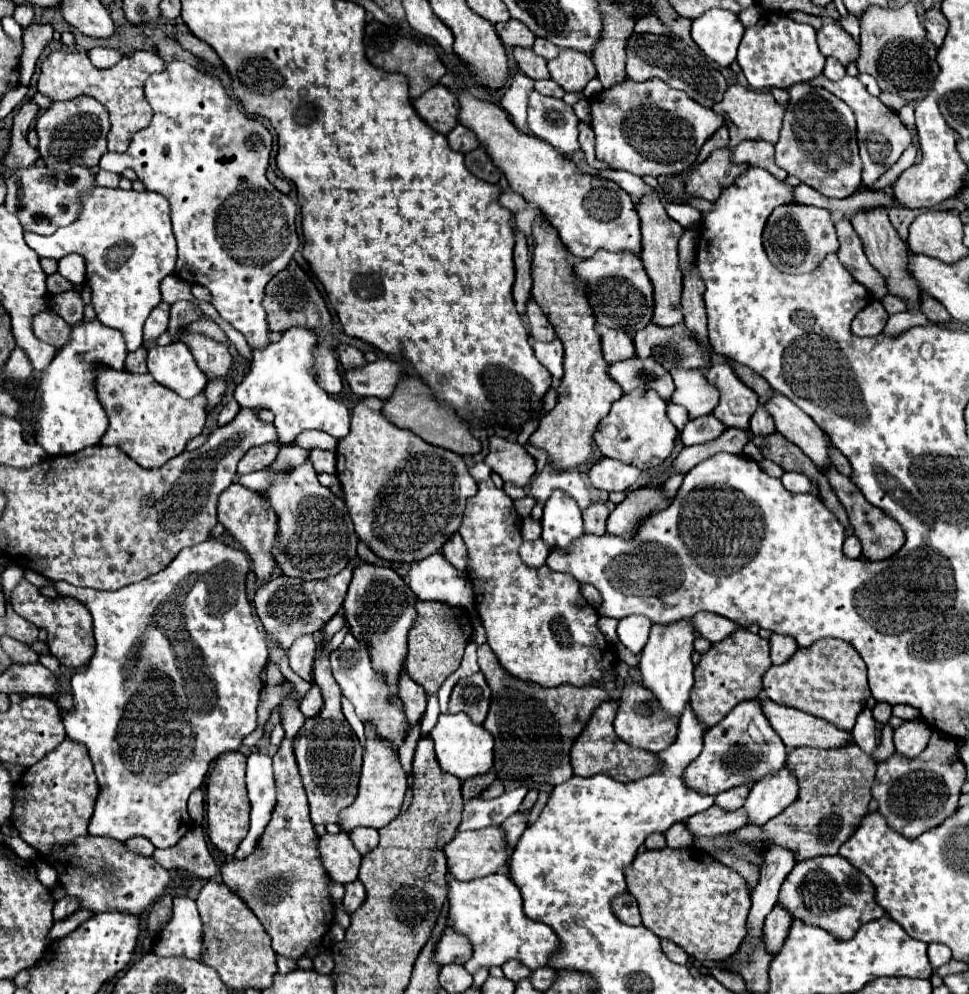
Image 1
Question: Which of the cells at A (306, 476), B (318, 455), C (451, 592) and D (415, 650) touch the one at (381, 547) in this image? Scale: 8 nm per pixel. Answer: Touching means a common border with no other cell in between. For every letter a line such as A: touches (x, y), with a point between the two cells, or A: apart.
A: touches (351, 519)
B: touches (336, 462)
C: touches (425, 558)
D: apart

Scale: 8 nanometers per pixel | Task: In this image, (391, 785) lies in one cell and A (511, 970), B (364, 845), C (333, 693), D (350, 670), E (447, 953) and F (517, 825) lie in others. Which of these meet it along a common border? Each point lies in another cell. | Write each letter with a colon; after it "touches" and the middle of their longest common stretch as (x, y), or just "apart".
A: apart
B: touches (363, 826)
C: touches (356, 789)
D: touches (380, 735)
E: apart
F: apart

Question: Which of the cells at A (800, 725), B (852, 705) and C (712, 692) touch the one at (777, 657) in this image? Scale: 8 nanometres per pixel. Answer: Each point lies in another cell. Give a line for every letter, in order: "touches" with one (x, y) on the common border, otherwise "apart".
A: apart
B: touches (787, 660)
C: touches (769, 652)

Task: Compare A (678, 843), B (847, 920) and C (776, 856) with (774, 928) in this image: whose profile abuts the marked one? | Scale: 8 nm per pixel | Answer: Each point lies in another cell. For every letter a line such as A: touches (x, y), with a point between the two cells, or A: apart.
A: apart
B: touches (785, 911)
C: touches (764, 920)

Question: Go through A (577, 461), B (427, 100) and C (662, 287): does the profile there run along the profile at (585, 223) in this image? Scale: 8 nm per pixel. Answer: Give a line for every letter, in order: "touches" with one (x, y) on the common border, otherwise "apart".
A: touches (556, 233)
B: touches (457, 101)
C: touches (640, 227)

